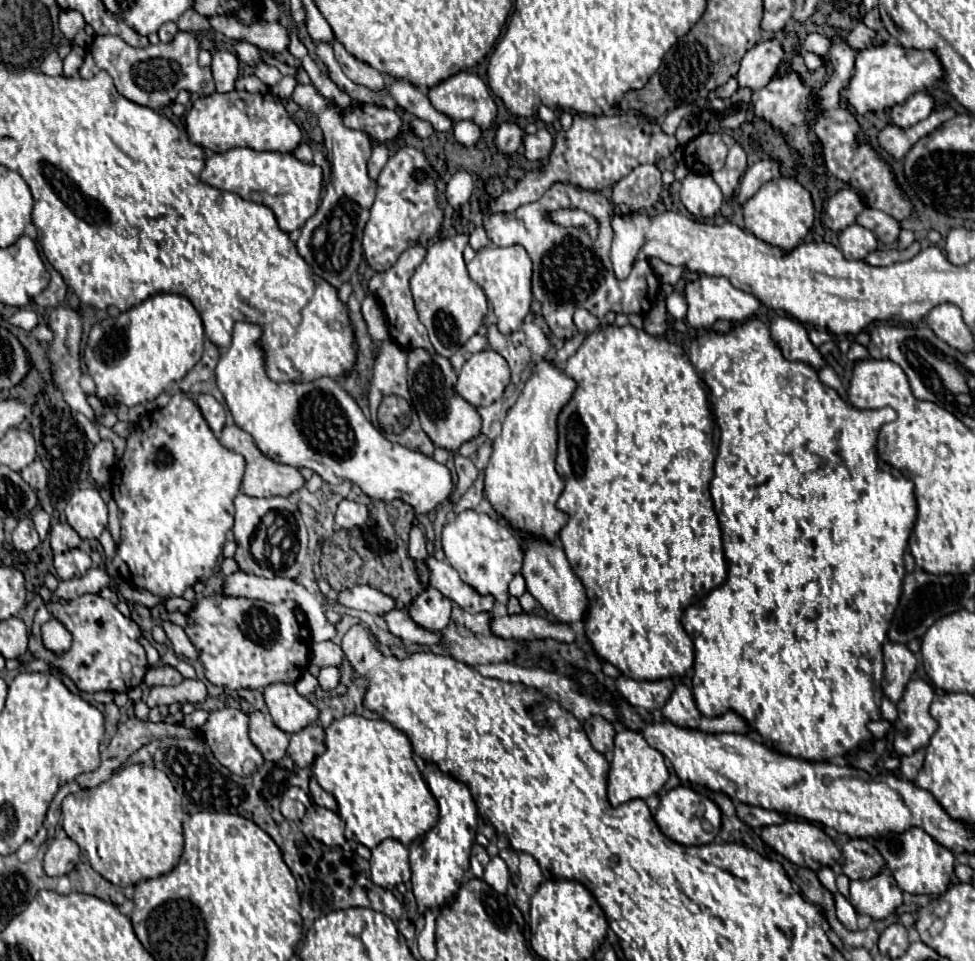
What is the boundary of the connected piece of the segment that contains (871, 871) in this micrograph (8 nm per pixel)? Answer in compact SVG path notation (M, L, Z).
M850 839L842 853L846 859L842 871L848 879L872 879L886 869L884 857L866 839Z

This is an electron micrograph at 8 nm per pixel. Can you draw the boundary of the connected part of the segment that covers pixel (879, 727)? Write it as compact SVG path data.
M886 720L871 721L867 725L868 730L876 738L882 739L891 729L891 724Z

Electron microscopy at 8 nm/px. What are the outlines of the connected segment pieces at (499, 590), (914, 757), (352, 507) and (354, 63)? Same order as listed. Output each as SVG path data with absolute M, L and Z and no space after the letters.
M462 511L444 525L442 547L448 563L458 571L460 579L474 587L480 595L492 595L496 603L508 603L508 583L522 569L524 551L518 535L496 517L478 511Z
M918 749L916 753L908 755L908 757L902 757L902 765L900 765L900 771L902 775L908 779L908 781L914 781L920 767L922 767L922 759L924 759L924 749Z
M344 499L340 505L338 505L338 511L336 511L336 523L342 527L342 529L352 529L352 527L362 527L368 519L368 509L360 503L354 503L354 501L348 501Z
M332 41L332 49L334 49L334 55L336 55L336 59L338 59L338 63L340 63L340 67L342 67L342 71L346 73L346 77L348 79L352 79L354 83L358 83L358 85L364 85L364 87L370 87L370 89L374 89L374 91L380 91L380 89L384 89L384 79L382 79L382 75L374 69L374 67L370 67L368 63L362 63L362 61L358 61L354 55L350 55L346 49L344 49L344 45L340 43L340 41Z

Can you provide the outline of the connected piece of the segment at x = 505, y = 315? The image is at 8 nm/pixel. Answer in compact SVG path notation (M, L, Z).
M510 245L510 247L482 247L476 251L476 257L466 265L468 275L474 283L478 283L494 313L498 319L498 329L500 333L508 335L512 331L518 331L524 317L530 313L530 303L532 303L532 289L530 289L530 279L532 279L532 261L522 245Z

